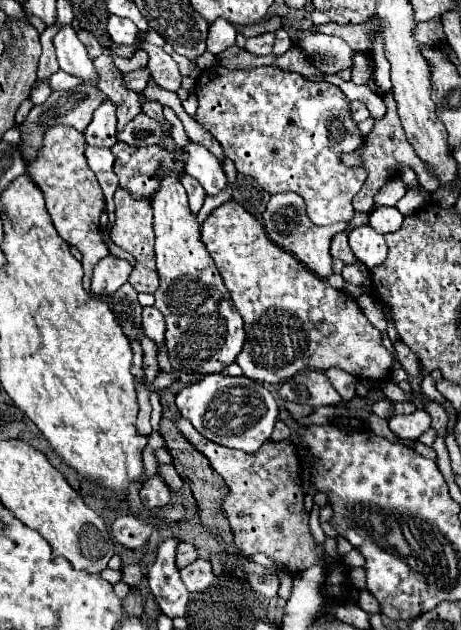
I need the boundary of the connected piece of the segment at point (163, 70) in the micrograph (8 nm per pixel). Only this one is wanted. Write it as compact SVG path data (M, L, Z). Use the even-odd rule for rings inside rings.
M145 38L141 40L139 44L141 50L147 52L149 56L149 72L151 72L151 78L165 90L171 90L175 92L179 86L181 86L181 74L177 70L177 62L159 46L153 46L149 44Z

